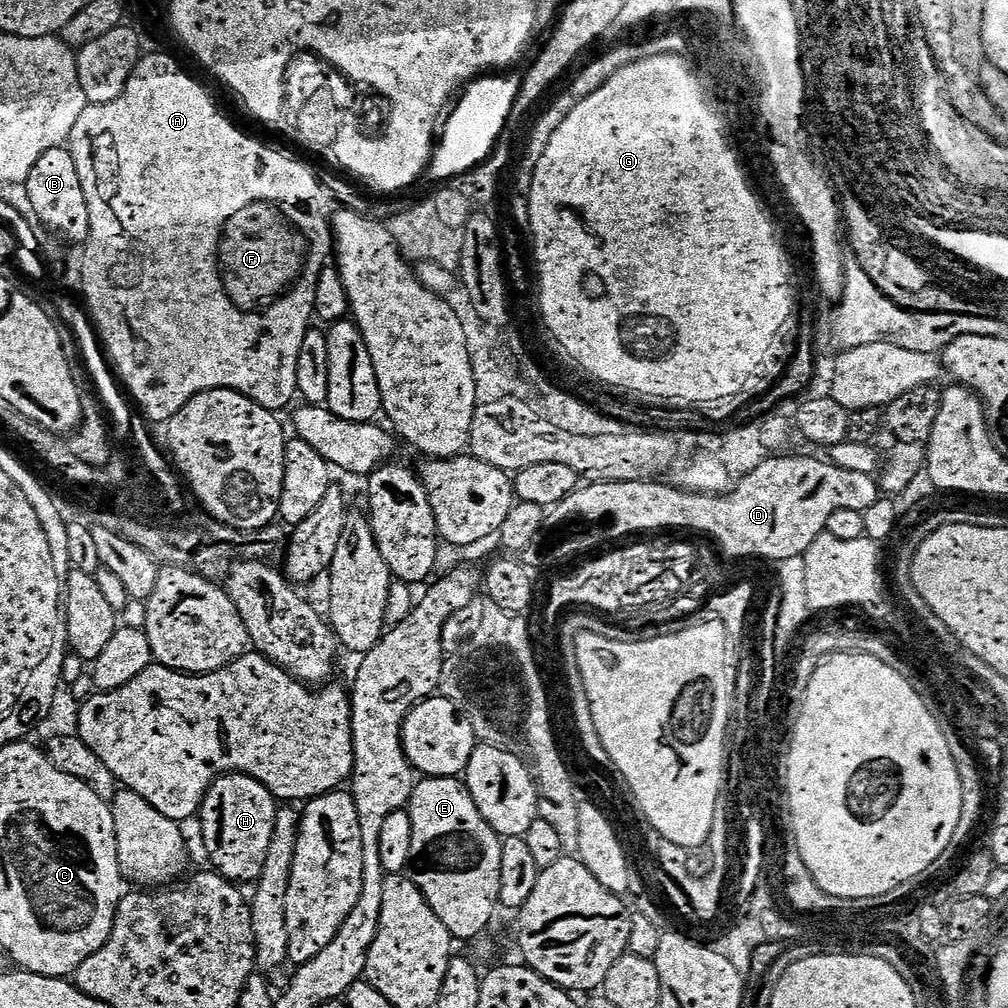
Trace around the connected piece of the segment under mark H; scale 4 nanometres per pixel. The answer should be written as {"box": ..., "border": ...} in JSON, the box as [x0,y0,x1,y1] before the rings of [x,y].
{"box":[198,774,278,884],"border":[[[224,774],[205,791],[198,813],[204,823],[206,850],[211,867],[238,884],[259,880],[265,868],[276,825],[278,801],[271,790],[253,776]]]}

